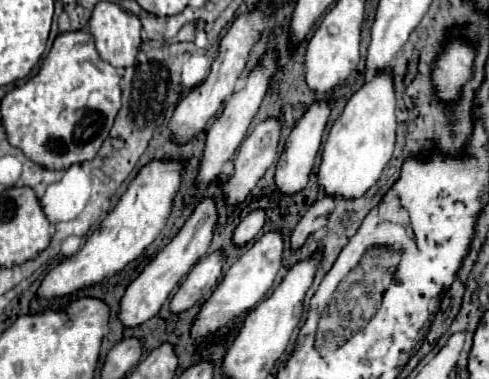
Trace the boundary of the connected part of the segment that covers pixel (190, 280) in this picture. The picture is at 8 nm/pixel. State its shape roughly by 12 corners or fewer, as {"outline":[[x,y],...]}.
{"outline":[[222,254],[200,260],[170,298],[180,314],[202,300],[222,272]]}

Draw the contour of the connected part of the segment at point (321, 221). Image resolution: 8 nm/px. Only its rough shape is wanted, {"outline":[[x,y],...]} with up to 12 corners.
{"outline":[[334,198],[318,200],[290,234],[296,252],[306,238],[324,228]]}

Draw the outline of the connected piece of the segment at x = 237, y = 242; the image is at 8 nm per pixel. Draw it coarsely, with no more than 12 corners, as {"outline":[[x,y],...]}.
{"outline":[[262,210],[250,214],[232,234],[236,248],[246,246],[264,226]]}

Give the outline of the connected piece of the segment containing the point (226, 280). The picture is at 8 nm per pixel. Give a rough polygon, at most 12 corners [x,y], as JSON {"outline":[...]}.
{"outline":[[278,232],[254,242],[224,274],[190,326],[220,330],[270,290],[284,248]]}

